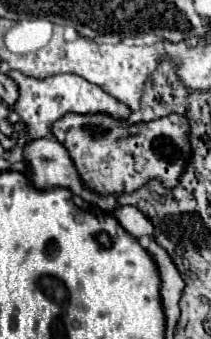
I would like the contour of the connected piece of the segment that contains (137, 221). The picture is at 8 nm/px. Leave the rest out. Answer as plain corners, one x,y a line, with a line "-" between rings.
116,207
112,211
112,217
132,237
142,237
142,235
152,233
152,223
148,223
148,219
144,219
144,215
140,215
140,211
136,211
136,207

